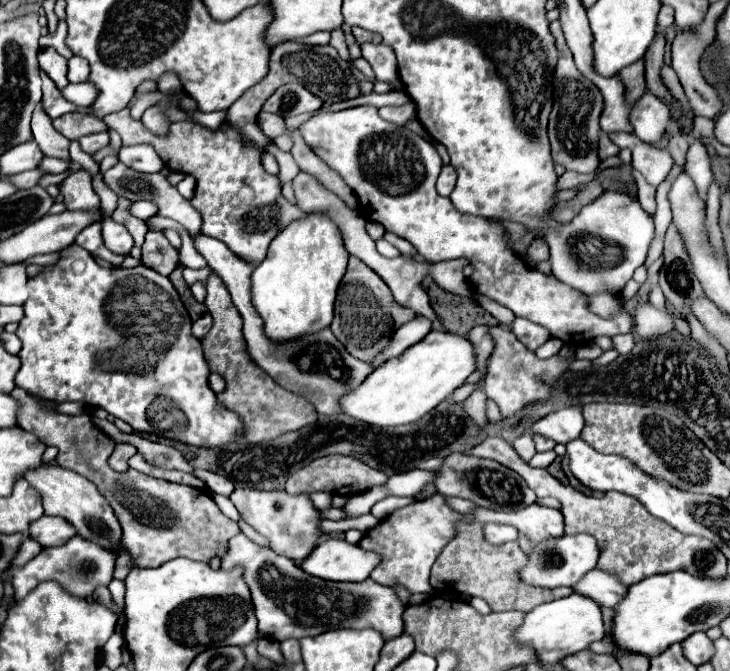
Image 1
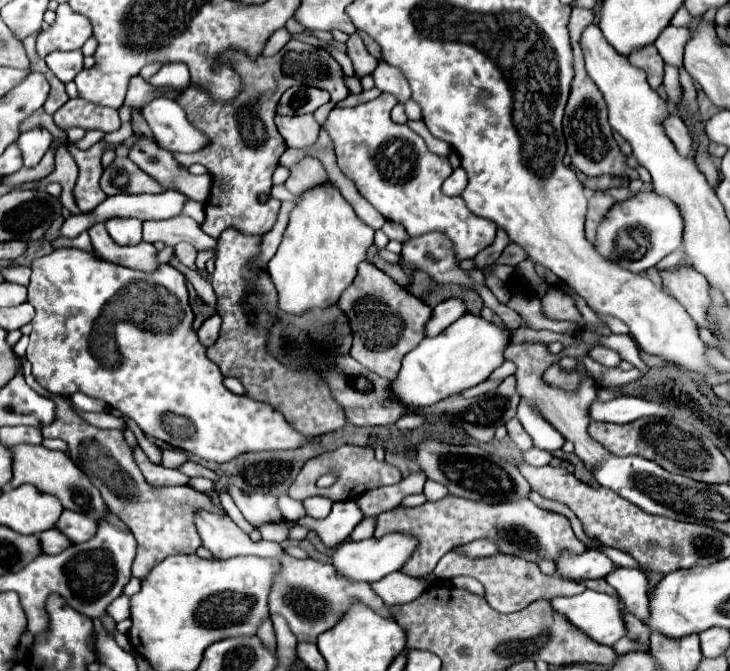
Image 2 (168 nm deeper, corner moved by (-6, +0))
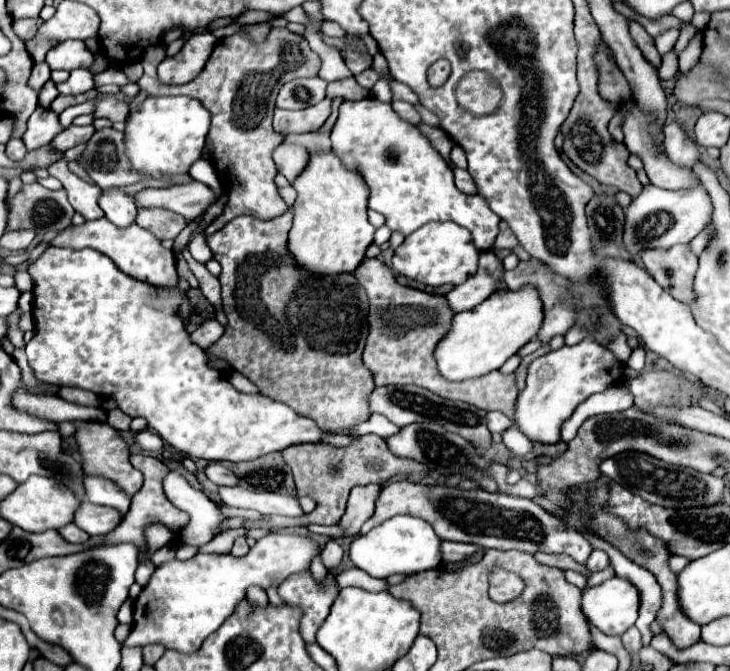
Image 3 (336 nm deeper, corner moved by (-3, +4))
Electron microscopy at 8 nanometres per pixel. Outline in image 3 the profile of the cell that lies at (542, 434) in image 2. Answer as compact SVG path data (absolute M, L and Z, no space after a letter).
M591 338L575 346L563 346L557 352L549 352L545 356L535 358L527 368L527 386L519 394L517 400L517 424L519 430L533 442L541 444L555 444L559 442L561 424L573 414L573 410L587 400L591 394L603 392L623 378L623 362L617 356L597 344Z

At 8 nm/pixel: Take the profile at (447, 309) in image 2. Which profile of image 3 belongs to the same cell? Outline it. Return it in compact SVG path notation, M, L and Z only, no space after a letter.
M483 252L478 261L478 270L471 280L455 286L447 298L453 308L453 312L463 312L471 310L483 300L487 300L499 286L503 274L503 264L493 252Z

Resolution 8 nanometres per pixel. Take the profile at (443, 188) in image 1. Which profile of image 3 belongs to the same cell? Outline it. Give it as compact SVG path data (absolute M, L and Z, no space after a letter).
M455 168L455 186L465 192L465 194L477 194L477 188L475 188L475 182L471 178L471 174L467 170L461 170L461 168Z

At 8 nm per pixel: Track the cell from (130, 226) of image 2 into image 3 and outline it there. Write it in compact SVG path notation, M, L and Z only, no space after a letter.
M123 188L103 190L99 196L99 206L105 212L105 218L111 220L119 228L133 224L133 220L137 216L135 196L127 194Z

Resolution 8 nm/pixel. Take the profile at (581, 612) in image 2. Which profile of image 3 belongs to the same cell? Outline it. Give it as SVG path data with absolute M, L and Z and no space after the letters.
M613 576L595 588L583 590L583 614L605 634L623 634L637 620L639 590Z

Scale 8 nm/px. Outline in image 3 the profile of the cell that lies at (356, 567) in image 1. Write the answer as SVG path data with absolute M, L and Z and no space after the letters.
M393 516L369 534L361 534L351 542L351 562L375 578L387 578L391 574L415 574L437 568L441 564L441 540L425 520L411 516Z

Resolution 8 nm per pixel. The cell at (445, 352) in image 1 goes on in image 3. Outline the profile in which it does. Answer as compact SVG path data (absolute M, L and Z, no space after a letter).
M527 284L519 290L499 290L473 310L455 314L449 334L435 348L439 372L447 380L467 380L497 370L537 336L541 322L543 304L535 286Z

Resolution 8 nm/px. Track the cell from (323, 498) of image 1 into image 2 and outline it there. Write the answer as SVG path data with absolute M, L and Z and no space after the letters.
M280 496L278 498L278 504L280 504L278 508L282 510L282 514L284 514L286 520L300 520L300 518L306 516L306 510L304 510L302 502L292 500L290 496Z

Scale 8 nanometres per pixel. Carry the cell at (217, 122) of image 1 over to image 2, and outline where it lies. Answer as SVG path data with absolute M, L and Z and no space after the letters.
M156 98L150 102L142 116L148 116L148 126L160 148L170 152L192 153L200 150L208 140L200 130L188 124L182 106L168 98Z

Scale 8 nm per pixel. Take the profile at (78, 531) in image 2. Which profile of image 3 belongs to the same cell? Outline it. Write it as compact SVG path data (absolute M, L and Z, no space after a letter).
M83 502L83 506L75 512L75 524L83 528L89 536L99 536L115 530L119 522L123 520L123 514L115 512L111 506L95 506L91 502Z

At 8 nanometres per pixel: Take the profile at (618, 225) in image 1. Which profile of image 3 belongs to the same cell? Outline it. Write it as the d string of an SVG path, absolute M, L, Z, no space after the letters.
M649 184L625 210L623 242L635 258L645 248L671 248L675 244L689 244L711 222L711 212L711 198L701 184L675 192Z

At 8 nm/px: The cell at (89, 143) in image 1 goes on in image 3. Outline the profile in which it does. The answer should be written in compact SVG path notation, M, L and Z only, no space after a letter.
M71 124L59 136L55 136L55 140L51 140L51 146L59 152L65 152L77 144L85 144L93 132L95 132L93 126L73 126Z

